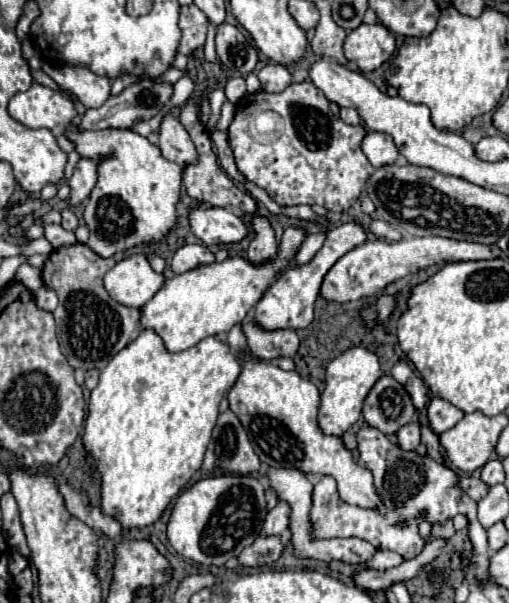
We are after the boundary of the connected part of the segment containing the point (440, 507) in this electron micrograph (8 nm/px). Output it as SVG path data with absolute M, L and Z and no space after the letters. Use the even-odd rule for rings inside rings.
M371 426L361 428L357 434L357 450L359 450L359 458L357 464L371 470L373 478L375 478L375 488L377 488L377 496L379 496L379 506L373 508L361 508L361 506L351 506L347 502L343 502L337 494L337 482L331 476L321 476L319 482L315 484L313 490L313 508L311 508L311 528L313 528L313 536L319 540L327 540L327 538L349 538L349 536L357 536L363 538L367 542L371 542L375 548L379 550L393 550L397 554L401 554L405 560L411 560L419 554L421 546L427 542L427 536L419 534L419 524L421 522L429 522L433 524L445 524L449 518L457 516L457 514L465 514L469 518L469 538L473 542L473 562L475 562L475 580L477 584L483 582L487 578L487 530L477 522L477 502L473 502L465 492L461 492L457 488L457 474L441 464L437 464L433 458L429 456L419 456L417 452L407 452L401 446L393 444L387 440L387 436L381 430L375 430Z

